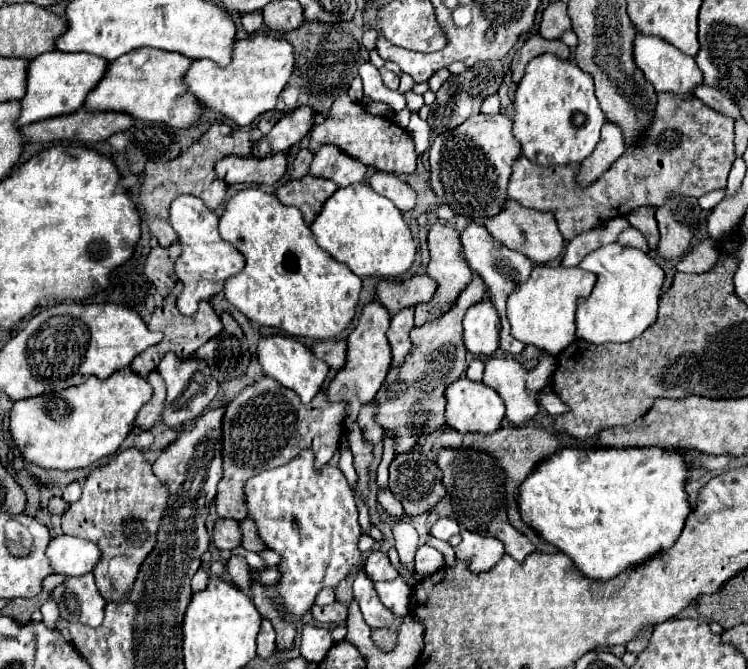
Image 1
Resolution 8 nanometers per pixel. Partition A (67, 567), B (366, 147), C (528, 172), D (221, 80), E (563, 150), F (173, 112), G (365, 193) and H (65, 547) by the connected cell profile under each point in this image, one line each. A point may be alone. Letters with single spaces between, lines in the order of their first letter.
A H
B
C
D
E
F
G

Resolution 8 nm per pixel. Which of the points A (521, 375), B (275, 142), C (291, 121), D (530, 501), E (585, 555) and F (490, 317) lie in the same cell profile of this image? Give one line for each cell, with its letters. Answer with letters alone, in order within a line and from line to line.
A
B C
D E
F

